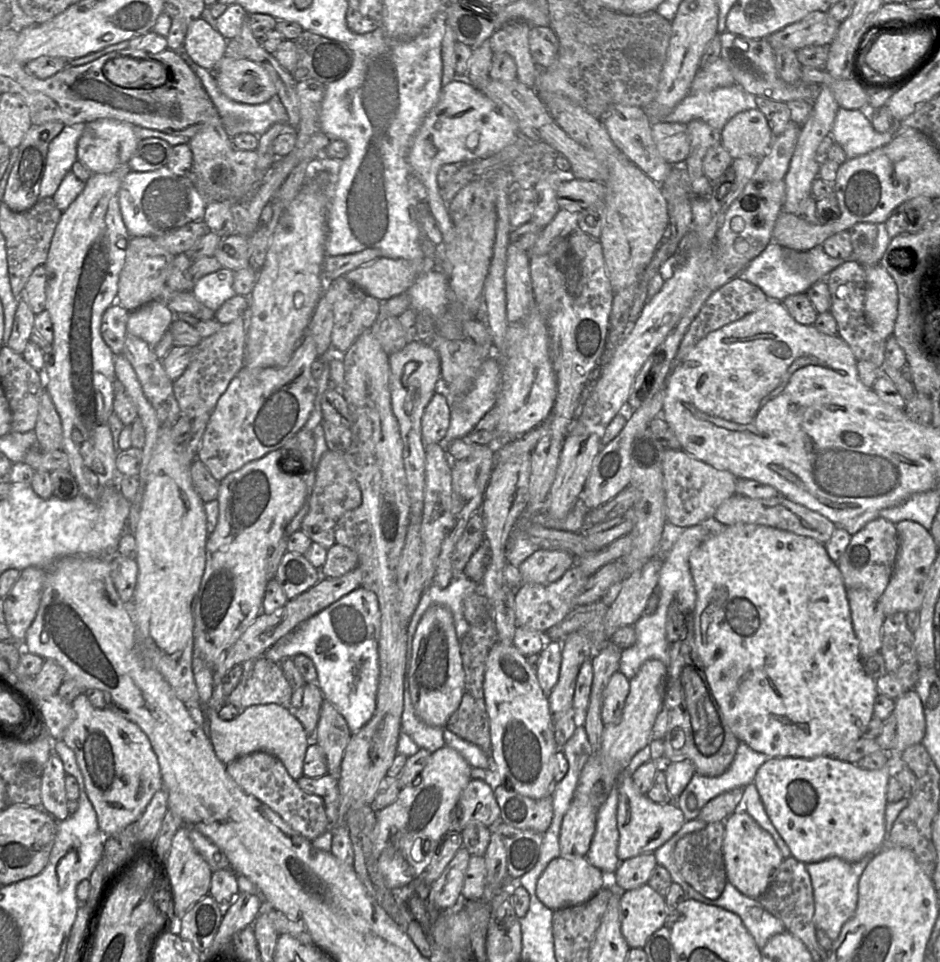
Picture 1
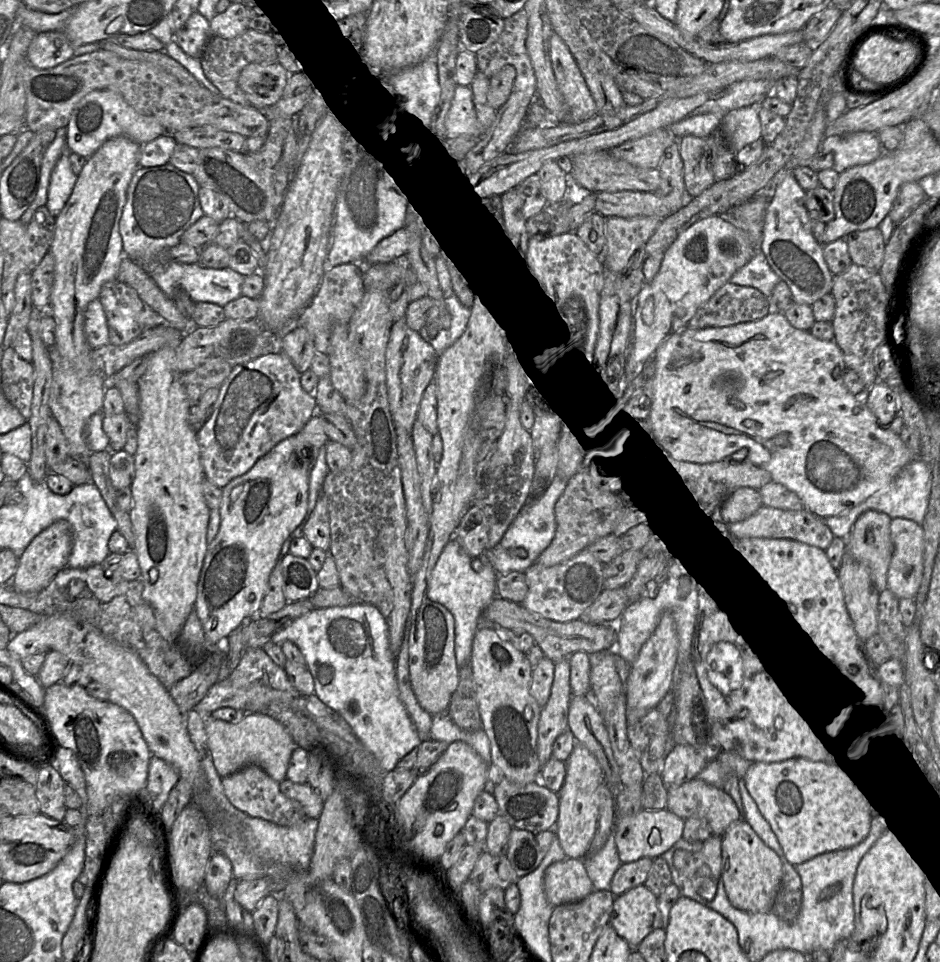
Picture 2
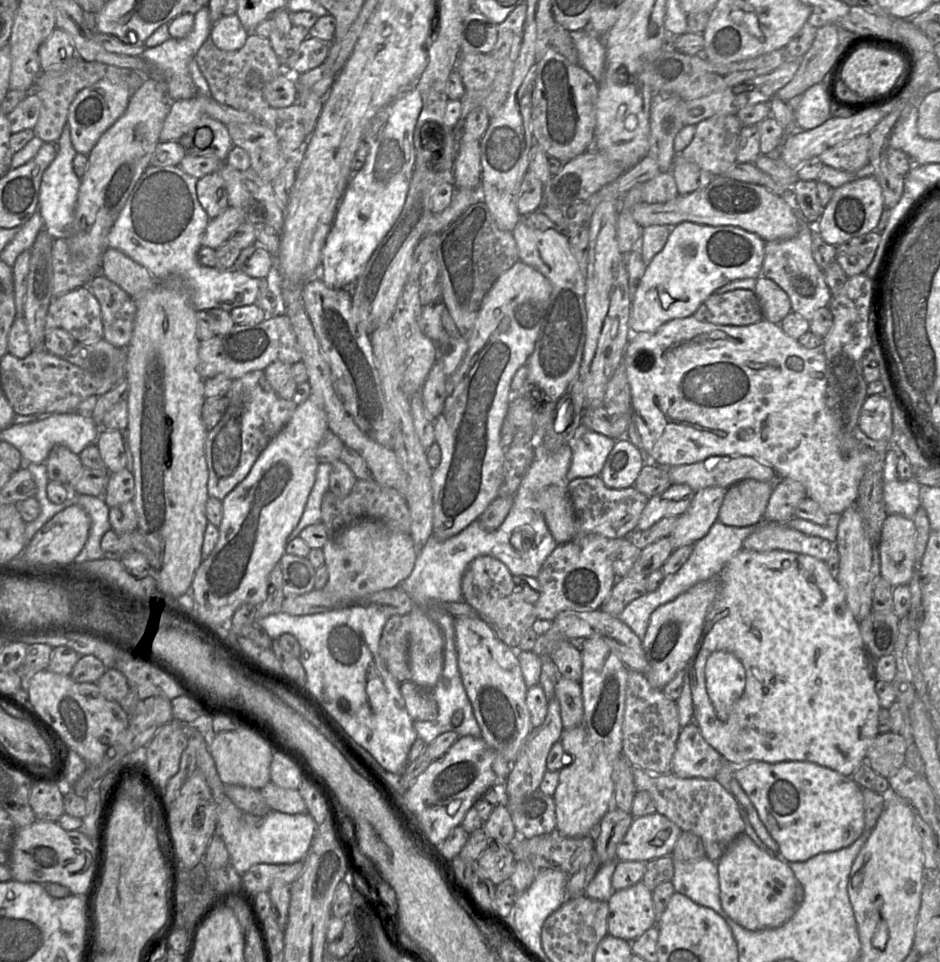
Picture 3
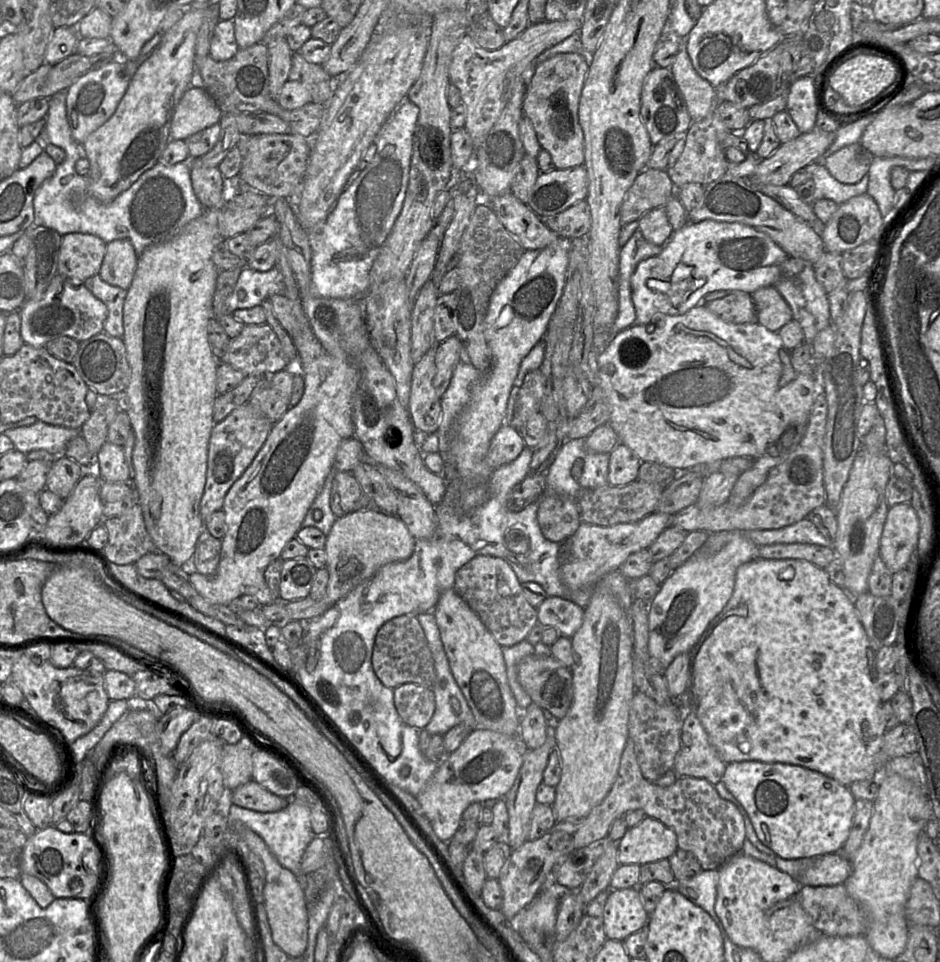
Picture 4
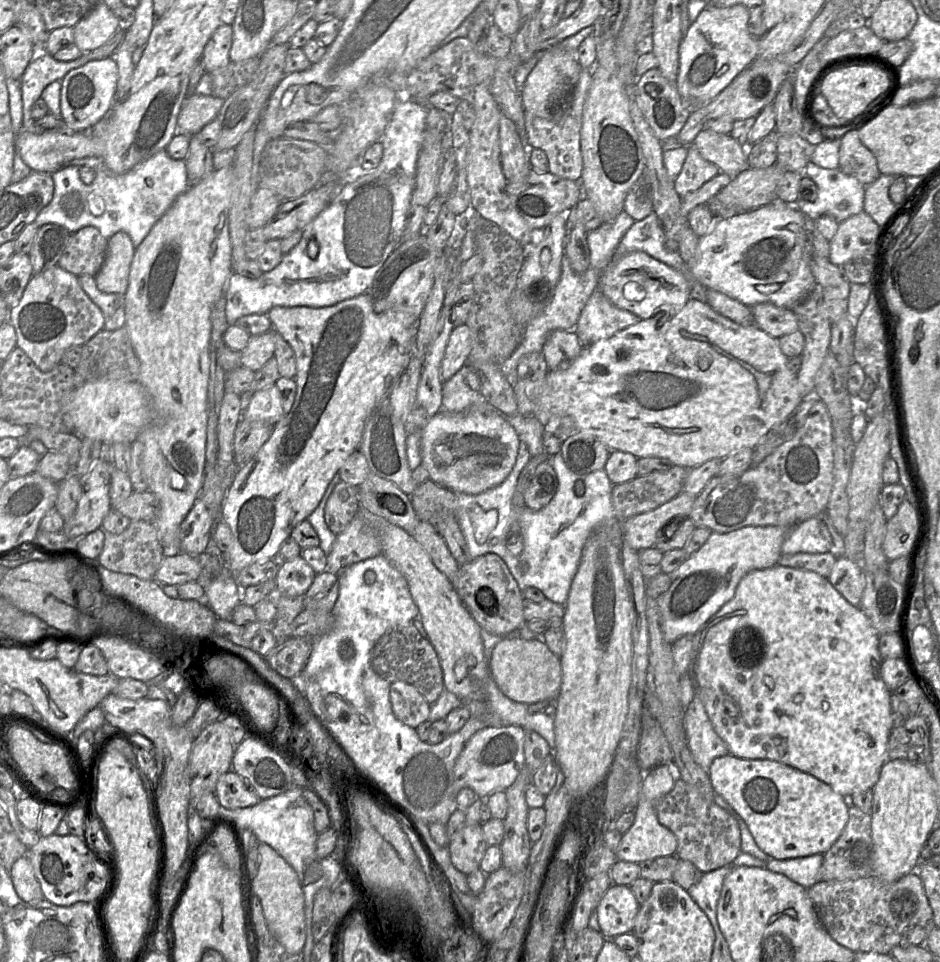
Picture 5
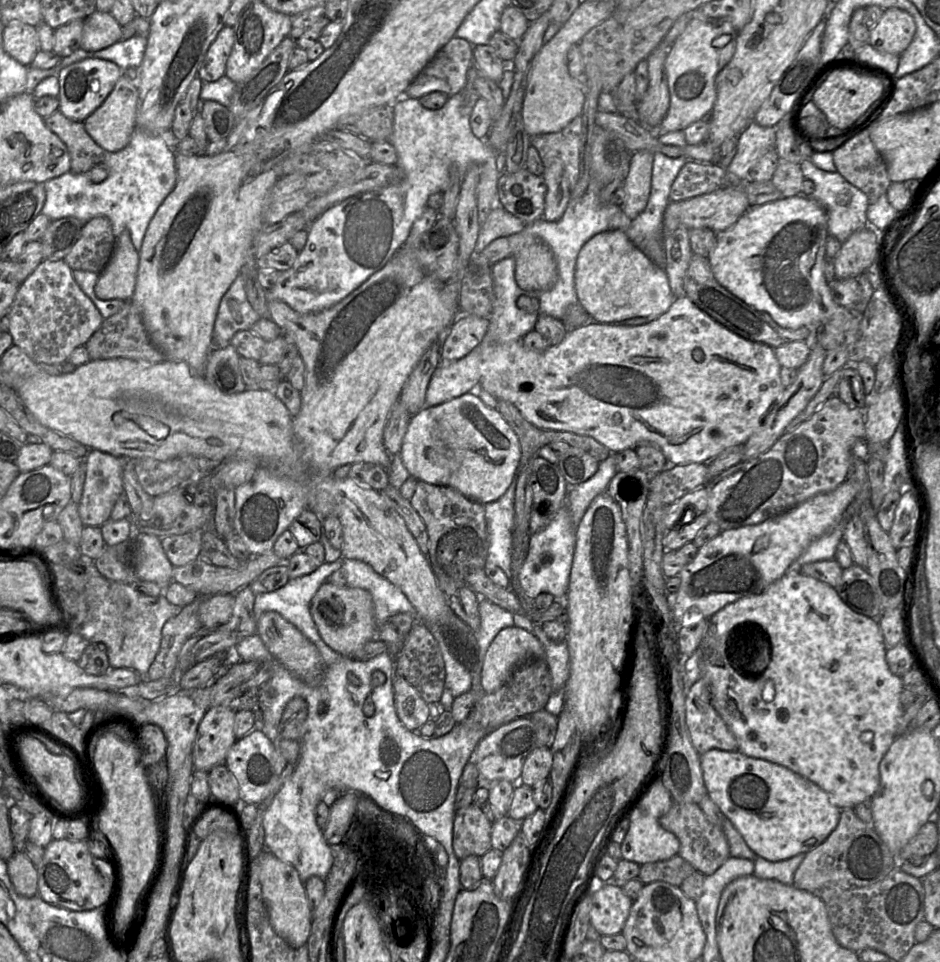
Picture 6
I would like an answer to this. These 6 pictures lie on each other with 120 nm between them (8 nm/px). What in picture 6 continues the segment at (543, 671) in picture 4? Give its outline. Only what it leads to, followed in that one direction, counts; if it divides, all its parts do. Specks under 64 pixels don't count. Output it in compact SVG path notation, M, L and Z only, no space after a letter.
M510 626L500 630L485 654L481 685L492 693L505 685L515 668L530 659L544 659L544 648L532 633Z

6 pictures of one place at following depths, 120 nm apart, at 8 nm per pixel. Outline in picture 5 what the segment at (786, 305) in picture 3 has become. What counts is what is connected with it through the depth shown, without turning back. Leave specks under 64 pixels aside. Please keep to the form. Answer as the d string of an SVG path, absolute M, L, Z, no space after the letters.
M769 302L759 303L750 308L755 325L776 339L799 329L797 317L792 309L778 307Z

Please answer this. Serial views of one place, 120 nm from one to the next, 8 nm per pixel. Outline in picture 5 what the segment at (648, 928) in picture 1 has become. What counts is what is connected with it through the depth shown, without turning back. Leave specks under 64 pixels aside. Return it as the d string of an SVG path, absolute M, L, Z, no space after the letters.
M613 883L595 908L605 939L614 939L620 934L631 932L639 907L629 886Z

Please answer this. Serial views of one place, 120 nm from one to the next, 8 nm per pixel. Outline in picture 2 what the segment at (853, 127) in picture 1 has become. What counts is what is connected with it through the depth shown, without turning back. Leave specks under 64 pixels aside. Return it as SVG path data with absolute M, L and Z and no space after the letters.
M858 131L841 136L835 147L832 169L837 173L871 163L883 155L883 146L875 132Z

